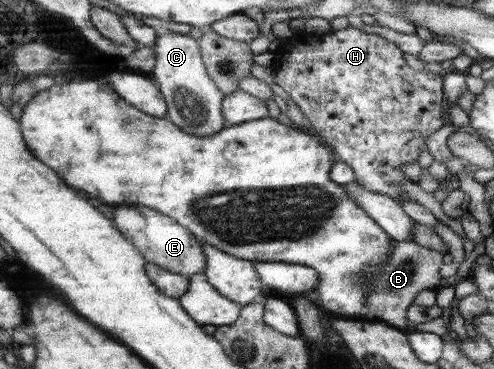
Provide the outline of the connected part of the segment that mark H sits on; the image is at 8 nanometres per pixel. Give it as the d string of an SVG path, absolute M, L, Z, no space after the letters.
M348 26L346 29L331 30L325 34L307 33L295 33L295 35L289 38L287 41L278 47L275 52L273 68L275 71L275 83L280 85L288 95L292 98L292 101L300 107L300 111L306 115L308 123L314 127L314 135L319 136L326 146L331 150L332 154L338 157L339 161L347 163L355 171L355 181L366 191L374 191L380 193L380 195L388 195L392 199L402 201L402 199L408 199L408 195L404 195L404 187L402 181L407 178L402 171L404 165L408 163L414 163L420 157L420 151L426 151L426 143L424 139L429 135L432 135L435 131L438 131L444 123L440 119L440 111L442 111L442 77L438 73L432 73L432 71L414 71L412 67L409 67L404 60L403 51L391 41L380 37L380 35L372 35L352 26Z

